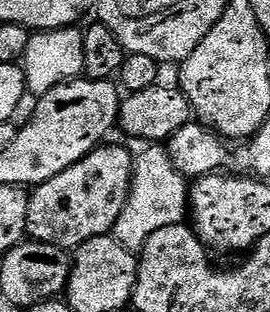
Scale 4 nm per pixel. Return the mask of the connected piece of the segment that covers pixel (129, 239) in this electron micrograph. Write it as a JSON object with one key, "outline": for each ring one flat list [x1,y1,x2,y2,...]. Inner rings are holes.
{"outline":[[146,146,143,148,146,149,142,153,140,151,137,153,134,162,134,177,128,194,128,202,124,206,120,218,116,218,116,226,112,233,114,239,131,250,140,250,144,246,144,242,148,242,148,238,152,238,152,234,156,234,156,230,164,230,164,226,176,226,183,223,188,216,188,181,186,177,178,173,176,166,172,166,172,158,168,158,165,147]]}

